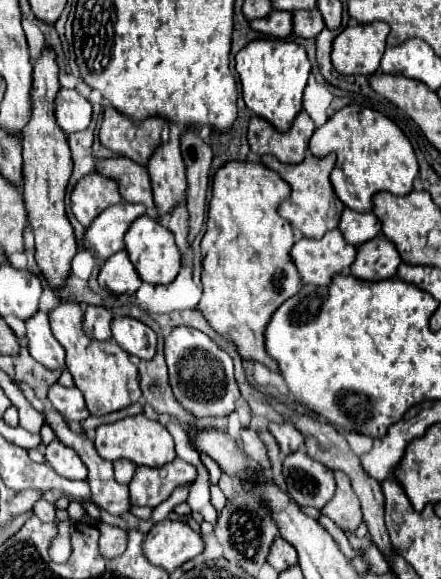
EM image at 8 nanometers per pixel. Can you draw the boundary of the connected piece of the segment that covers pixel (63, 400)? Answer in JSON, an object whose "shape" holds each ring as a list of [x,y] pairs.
{"shape":[[[56,383],[56,385],[52,385],[48,399],[70,423],[80,423],[90,415],[86,401],[82,399],[80,389],[76,389],[76,387],[68,389],[68,387],[62,387]]]}

